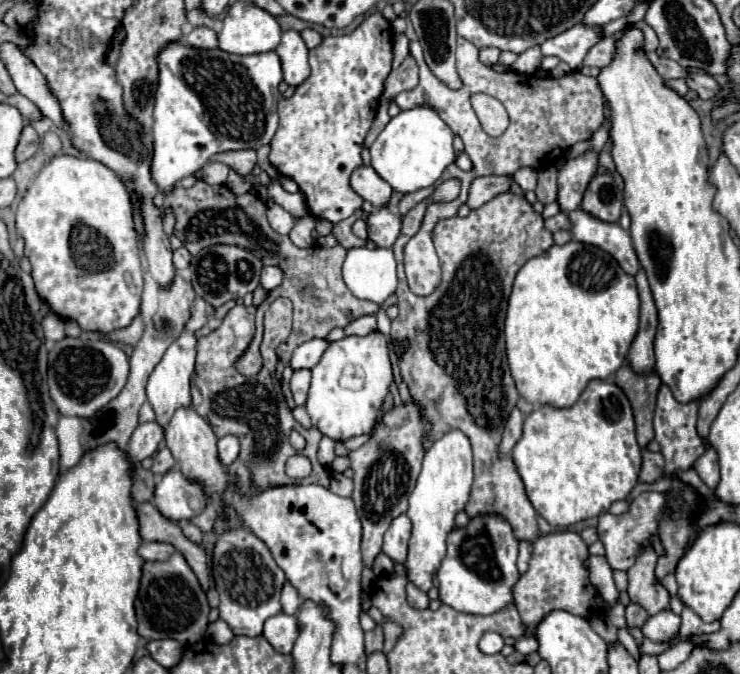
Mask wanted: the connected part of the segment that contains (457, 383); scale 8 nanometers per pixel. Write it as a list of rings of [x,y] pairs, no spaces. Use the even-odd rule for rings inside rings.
[[[457,179],[443,181],[431,199],[419,203],[403,217],[401,235],[393,245],[399,277],[399,315],[391,323],[391,339],[409,339],[409,349],[399,357],[399,369],[413,403],[421,409],[421,417],[429,425],[423,449],[427,451],[435,439],[441,439],[453,429],[463,431],[471,441],[475,485],[481,487],[471,487],[465,513],[469,517],[501,513],[511,525],[517,541],[533,543],[541,537],[537,513],[527,499],[513,459],[497,457],[497,445],[507,415],[511,415],[519,399],[507,365],[503,321],[515,273],[529,259],[547,251],[553,245],[553,237],[543,227],[543,217],[531,209],[525,197],[501,193],[483,207],[471,211],[467,217],[453,217],[437,223],[433,241],[441,259],[443,281],[429,297],[413,295],[403,271],[403,249],[419,231],[427,207],[431,203],[449,203],[455,199],[459,195],[459,185]]]

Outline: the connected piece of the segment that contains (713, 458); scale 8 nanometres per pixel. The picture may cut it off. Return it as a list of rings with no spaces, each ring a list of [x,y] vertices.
[[[709,447],[693,465],[693,469],[699,473],[699,477],[703,479],[703,483],[709,489],[715,489],[715,485],[719,483],[719,457],[717,451],[713,447]]]

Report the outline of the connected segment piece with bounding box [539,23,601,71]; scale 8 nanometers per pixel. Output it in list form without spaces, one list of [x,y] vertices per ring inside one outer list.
[[[575,25],[547,41],[543,41],[541,53],[543,57],[547,55],[557,55],[561,61],[569,63],[573,71],[581,69],[581,61],[589,47],[593,47],[601,39],[601,27],[585,27],[585,25]]]

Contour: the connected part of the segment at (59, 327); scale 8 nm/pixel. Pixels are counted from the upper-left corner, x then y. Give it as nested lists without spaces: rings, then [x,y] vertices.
[[[55,313],[45,315],[45,319],[43,319],[43,333],[45,333],[45,339],[49,339],[49,341],[63,339],[65,337],[65,333],[63,333],[63,321]]]

